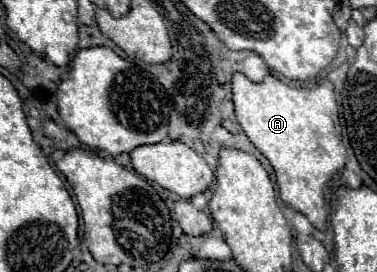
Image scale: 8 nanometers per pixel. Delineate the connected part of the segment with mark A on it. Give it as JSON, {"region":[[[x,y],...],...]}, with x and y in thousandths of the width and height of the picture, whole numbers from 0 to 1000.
{"region":[[[626,265],[615,279],[615,368],[642,478],[668,515],[668,529],[716,588],[727,618],[748,743],[801,779],[844,846],[859,846],[870,794],[859,765],[859,691],[918,596],[918,544],[902,493],[897,382],[881,301],[859,294],[833,324],[775,324],[769,309],[753,309],[721,272],[711,272],[695,301],[668,301],[647,272]]]}

